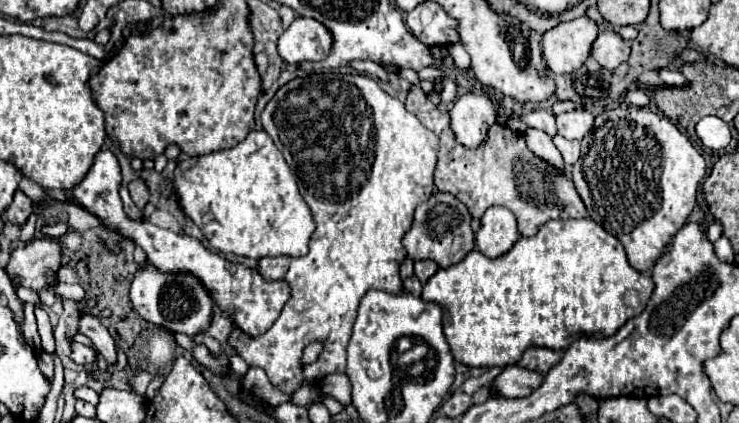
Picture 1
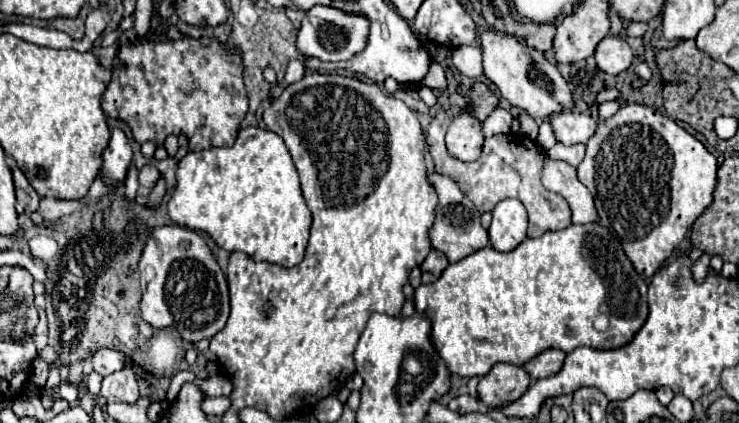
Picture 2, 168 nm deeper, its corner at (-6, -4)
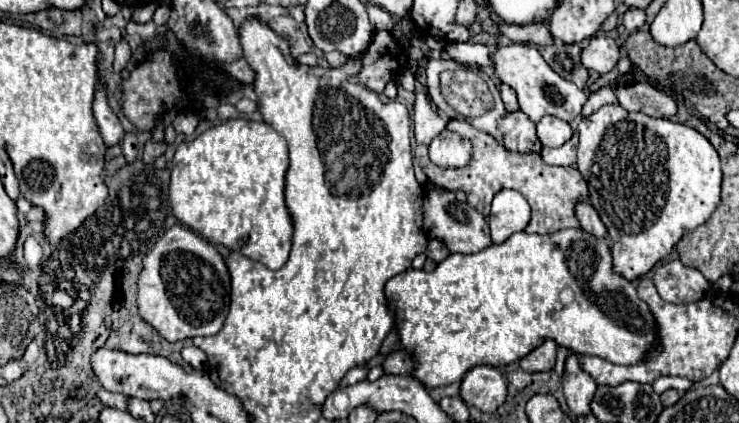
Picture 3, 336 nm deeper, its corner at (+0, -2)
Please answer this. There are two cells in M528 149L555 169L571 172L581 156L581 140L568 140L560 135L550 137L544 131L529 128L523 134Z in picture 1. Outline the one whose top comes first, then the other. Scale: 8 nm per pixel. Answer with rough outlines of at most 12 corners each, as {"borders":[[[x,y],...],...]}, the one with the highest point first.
{"borders":[[[544,131],[523,134],[528,149],[555,169],[565,170],[562,154]],[[560,135],[553,143],[562,154],[565,172],[570,173],[581,156],[581,140]]]}

